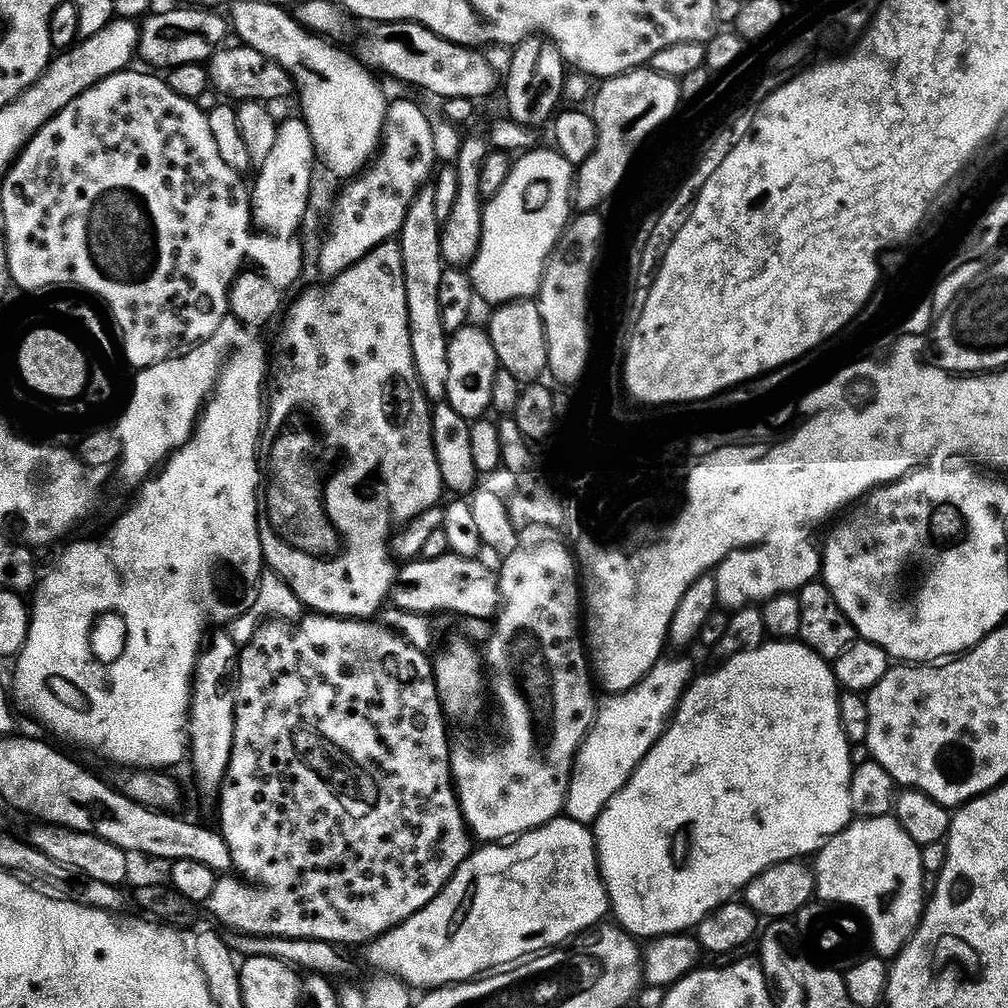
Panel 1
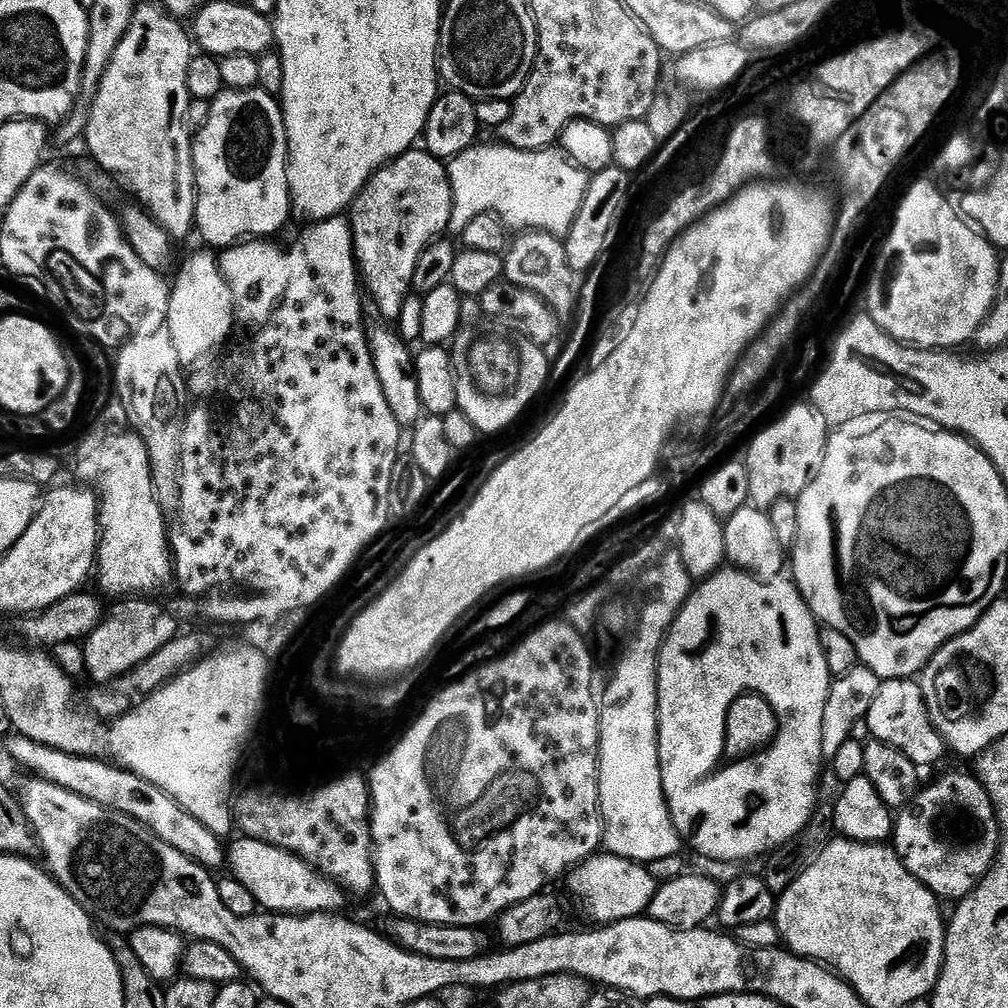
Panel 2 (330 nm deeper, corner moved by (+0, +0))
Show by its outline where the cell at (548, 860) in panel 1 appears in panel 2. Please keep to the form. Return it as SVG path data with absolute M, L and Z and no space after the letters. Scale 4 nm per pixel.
M597 854L588 857L572 869L567 877L568 888L576 895L578 903L584 907L586 915L596 926L613 924L619 920L633 920L647 913L650 902L658 887L658 880L651 876L645 865L634 860L611 854Z

